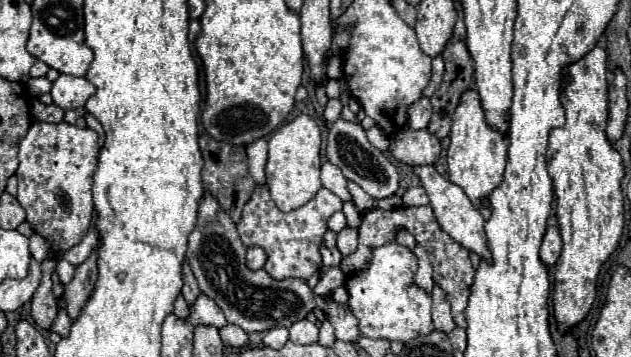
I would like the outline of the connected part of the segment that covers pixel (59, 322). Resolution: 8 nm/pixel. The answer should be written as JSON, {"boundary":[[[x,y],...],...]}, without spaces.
{"boundary":[[[60,300],[60,312],[58,312],[58,318],[56,318],[54,326],[52,326],[52,332],[60,334],[62,338],[68,338],[68,336],[70,336],[70,326],[72,326],[72,322],[70,322],[70,318],[68,318],[68,314],[66,314],[64,300]]]}

